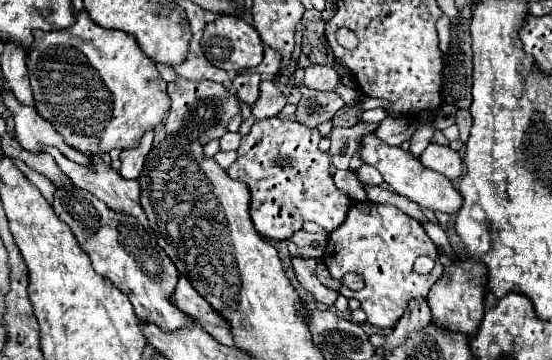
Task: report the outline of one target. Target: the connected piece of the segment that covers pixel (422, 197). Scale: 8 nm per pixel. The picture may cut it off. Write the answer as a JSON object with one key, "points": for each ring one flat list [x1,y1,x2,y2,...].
{"points":[[367,134,361,140,361,158,365,164,375,166,383,180,393,188,393,192,409,198,411,202,415,202,417,206,425,208,425,210,433,210,433,212,445,212,445,214,457,214,463,206,463,196,455,190,455,186,451,184,449,178,445,178,443,174,425,168,417,158,411,156,411,152,405,152,399,146,389,146,383,140,379,140,375,134]]}

